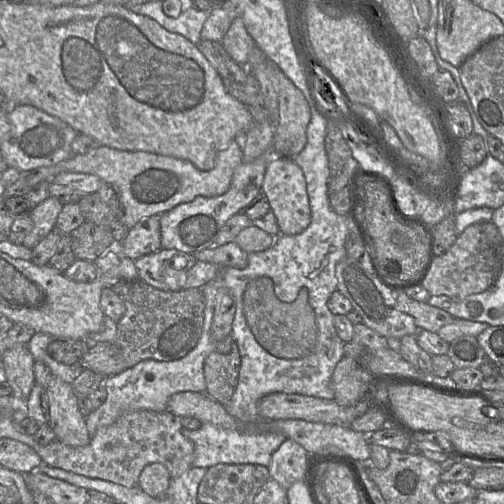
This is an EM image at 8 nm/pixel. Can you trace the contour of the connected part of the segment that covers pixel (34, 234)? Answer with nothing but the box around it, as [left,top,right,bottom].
[22,196,64,250]

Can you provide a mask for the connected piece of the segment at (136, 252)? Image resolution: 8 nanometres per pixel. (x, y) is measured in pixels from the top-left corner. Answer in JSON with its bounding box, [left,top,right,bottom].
[117,215,162,261]

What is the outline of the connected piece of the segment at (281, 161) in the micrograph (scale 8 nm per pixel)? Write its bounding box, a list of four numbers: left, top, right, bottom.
[261,157,311,235]

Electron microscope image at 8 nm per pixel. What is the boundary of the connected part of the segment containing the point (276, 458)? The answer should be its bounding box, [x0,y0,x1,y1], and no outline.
[268,438,311,490]

